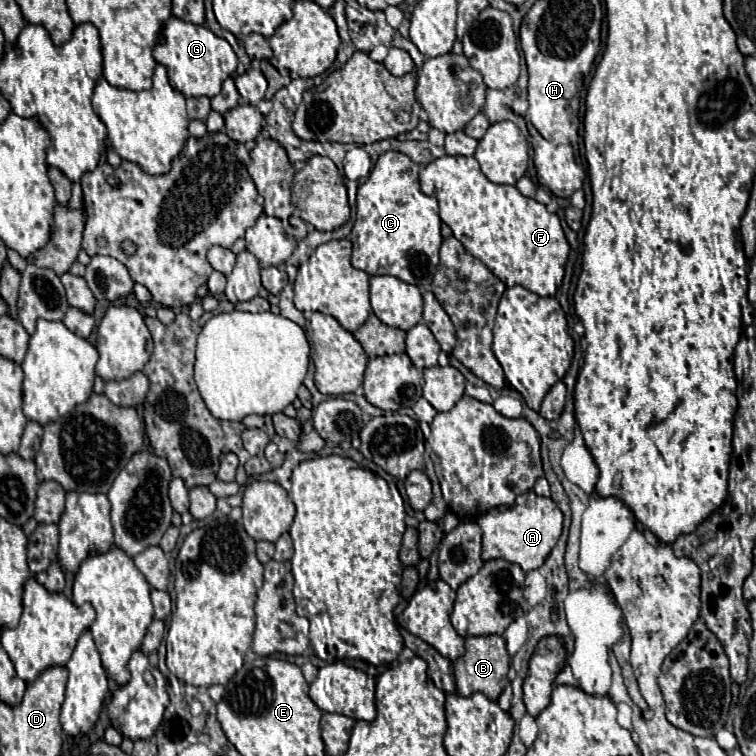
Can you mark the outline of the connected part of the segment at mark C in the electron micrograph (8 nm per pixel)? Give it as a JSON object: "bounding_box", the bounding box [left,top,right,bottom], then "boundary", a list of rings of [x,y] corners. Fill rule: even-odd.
{"bounding_box":[350,151,442,291],"boundary":[[[388,151],[382,153],[366,179],[364,185],[358,187],[358,207],[356,207],[356,223],[350,233],[352,241],[352,265],[356,269],[366,271],[368,275],[392,275],[402,279],[404,283],[416,285],[422,291],[430,289],[432,277],[438,267],[438,251],[442,245],[440,237],[440,217],[438,217],[438,201],[420,191],[418,185],[418,167],[404,153]]]}

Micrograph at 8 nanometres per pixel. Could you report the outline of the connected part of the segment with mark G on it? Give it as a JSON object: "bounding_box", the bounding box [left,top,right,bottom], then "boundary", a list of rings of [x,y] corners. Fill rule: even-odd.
{"bounding_box":[154,17,238,97],"boundary":[[[170,17],[160,29],[162,43],[154,45],[154,59],[168,69],[168,77],[174,89],[184,97],[214,97],[220,93],[220,85],[226,77],[232,77],[238,65],[236,53],[226,39],[214,35],[204,25],[194,25],[178,17]]]}

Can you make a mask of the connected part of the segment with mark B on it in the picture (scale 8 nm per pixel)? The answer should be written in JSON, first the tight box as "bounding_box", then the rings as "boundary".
{"bounding_box":[454,635,510,701],"boundary":[[[500,635],[488,637],[468,637],[466,653],[454,661],[454,677],[456,677],[456,693],[462,697],[470,697],[472,693],[484,693],[488,699],[496,701],[504,691],[504,675],[510,669],[510,655],[506,651],[506,643]]]}

